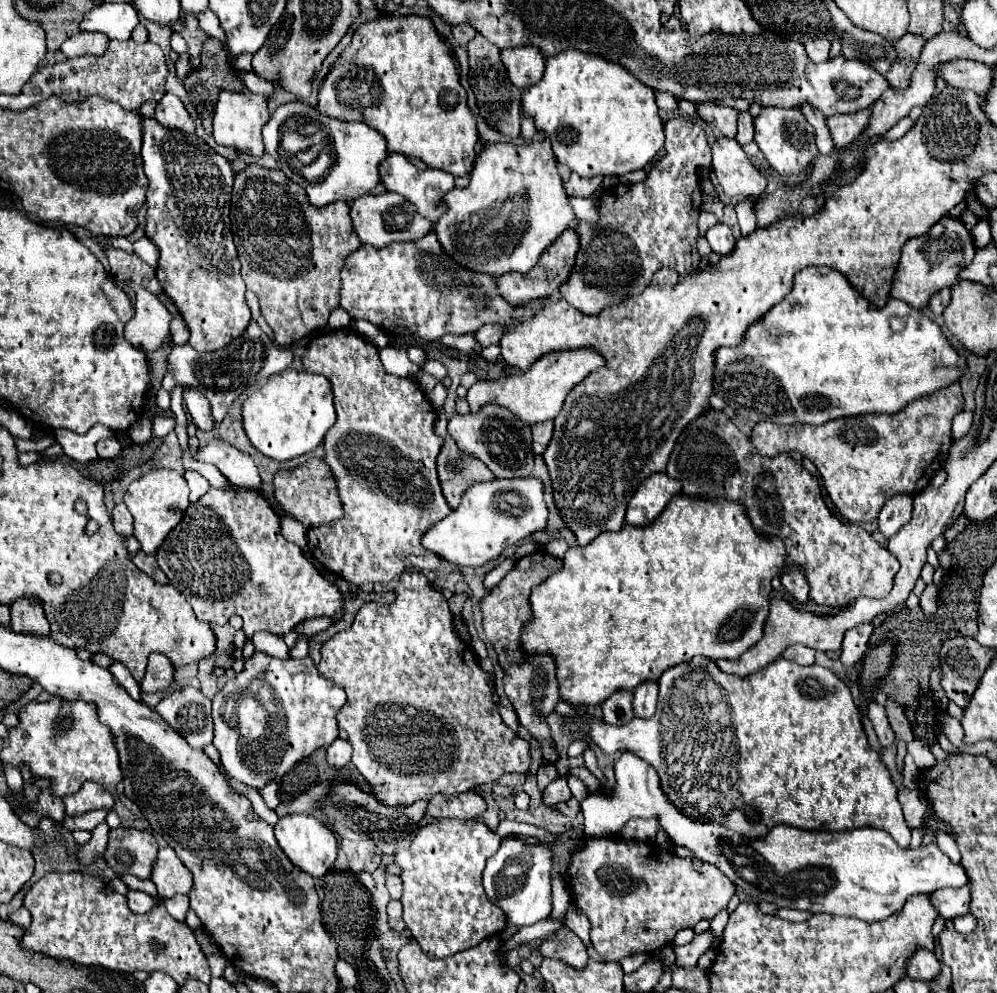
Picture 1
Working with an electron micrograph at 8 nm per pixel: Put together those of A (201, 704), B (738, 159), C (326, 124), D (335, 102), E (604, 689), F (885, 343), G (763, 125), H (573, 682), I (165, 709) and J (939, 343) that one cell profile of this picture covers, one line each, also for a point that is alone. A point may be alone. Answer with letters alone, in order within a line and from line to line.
A I
B
C
D
E H
F J
G

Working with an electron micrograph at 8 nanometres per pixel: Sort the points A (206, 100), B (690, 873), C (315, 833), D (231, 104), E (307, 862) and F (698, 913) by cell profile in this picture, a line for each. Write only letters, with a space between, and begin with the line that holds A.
A
B F
C E
D

